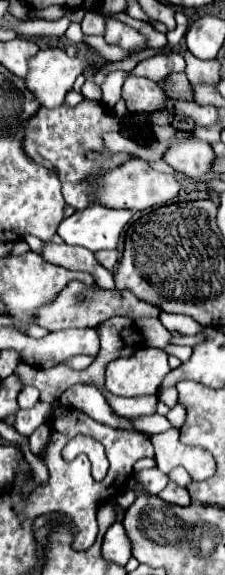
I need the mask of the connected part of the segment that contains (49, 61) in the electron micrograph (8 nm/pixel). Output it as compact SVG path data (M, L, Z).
M59 46L39 50L37 56L29 62L25 84L37 96L41 106L57 108L63 104L65 94L71 90L75 78L83 74L85 66L85 54L69 58Z

